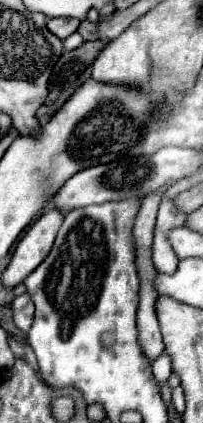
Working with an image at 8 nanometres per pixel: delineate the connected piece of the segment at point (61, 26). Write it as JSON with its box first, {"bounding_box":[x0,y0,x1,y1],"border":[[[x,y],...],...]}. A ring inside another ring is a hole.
{"bounding_box":[47,17,81,39],"border":[[[59,17],[59,19],[49,19],[49,21],[47,21],[47,29],[49,29],[53,35],[57,35],[59,39],[65,39],[65,37],[69,37],[71,33],[77,31],[79,23],[81,23],[79,19]]]}

